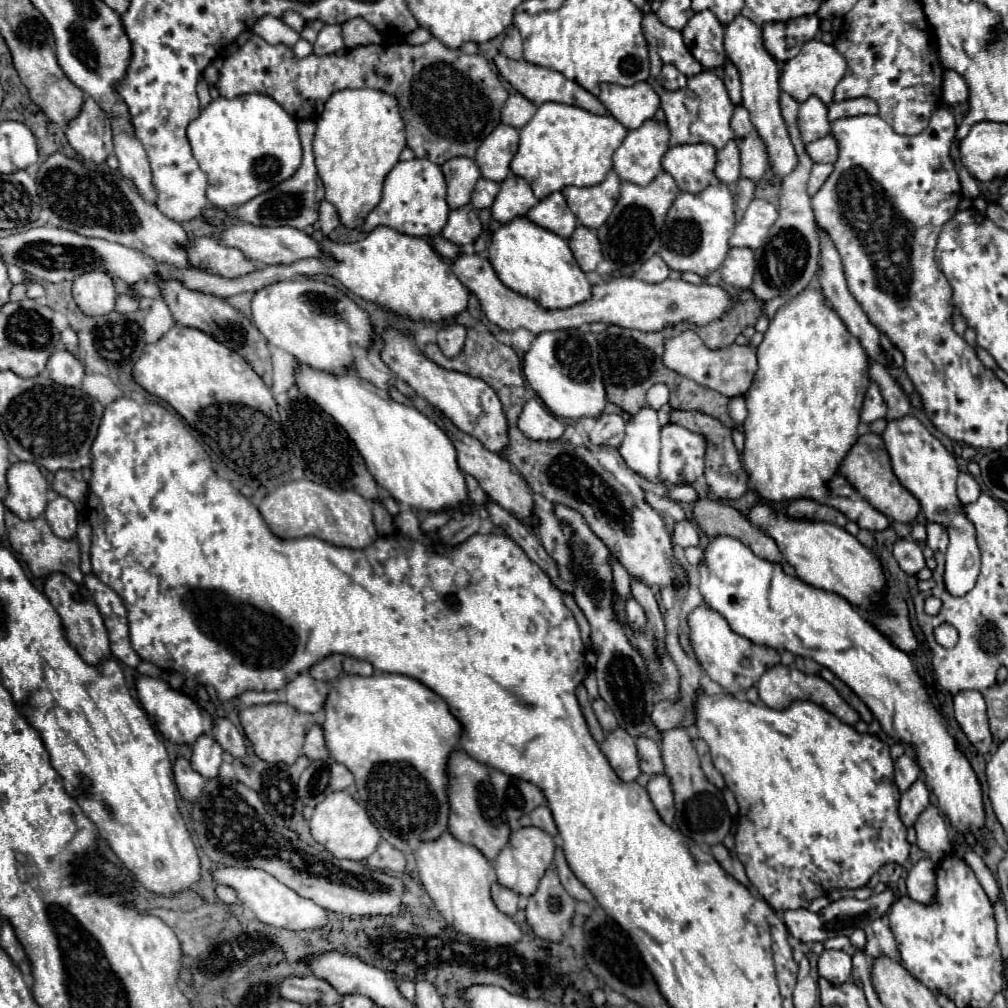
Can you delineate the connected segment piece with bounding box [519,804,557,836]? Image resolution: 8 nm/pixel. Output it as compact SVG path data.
M545 804L543 806L537 806L537 810L525 814L519 822L521 822L521 826L535 826L535 828L545 830L549 836L557 836L557 826L553 822L551 810Z

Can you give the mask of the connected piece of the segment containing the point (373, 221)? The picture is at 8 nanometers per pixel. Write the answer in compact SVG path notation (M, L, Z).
M421 158L397 162L397 166L385 178L381 202L365 216L359 230L371 232L375 226L389 226L407 236L435 238L447 224L449 216L449 206L445 202L445 188L447 188L445 176L437 164Z

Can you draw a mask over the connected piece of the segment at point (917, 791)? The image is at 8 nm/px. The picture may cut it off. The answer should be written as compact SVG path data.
M917 778L917 782L913 782L913 786L909 786L909 790L905 790L905 794L901 794L899 816L907 828L911 828L915 824L917 816L923 812L923 808L929 804L929 800L931 800L929 790L927 790L923 778Z

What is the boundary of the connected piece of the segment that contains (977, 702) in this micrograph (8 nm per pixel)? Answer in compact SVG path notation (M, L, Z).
M963 690L955 694L955 718L961 730L967 734L969 742L977 748L977 752L987 754L993 750L985 700L981 694L973 690Z

